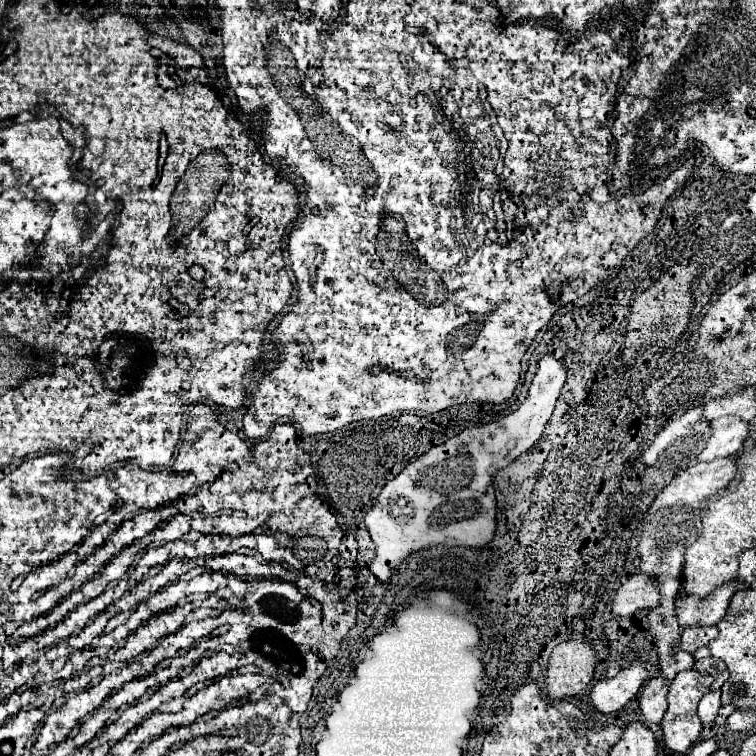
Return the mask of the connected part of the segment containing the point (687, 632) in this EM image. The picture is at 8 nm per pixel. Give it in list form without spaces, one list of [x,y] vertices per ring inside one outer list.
[[[714,626],[710,628],[684,628],[682,630],[682,650],[694,652],[702,646],[708,646],[718,636],[718,630]]]

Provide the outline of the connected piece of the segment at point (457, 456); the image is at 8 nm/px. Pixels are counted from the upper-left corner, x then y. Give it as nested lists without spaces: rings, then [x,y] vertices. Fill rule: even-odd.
[[[554,352],[544,354],[538,362],[538,372],[532,380],[530,392],[518,410],[506,414],[498,422],[462,430],[458,436],[430,448],[420,458],[406,464],[398,476],[382,486],[376,504],[364,514],[366,528],[376,546],[370,570],[378,580],[386,582],[398,564],[414,550],[438,544],[480,548],[492,540],[496,530],[492,478],[498,470],[506,468],[508,462],[538,442],[554,412],[566,378],[566,366],[562,360],[558,360]]]

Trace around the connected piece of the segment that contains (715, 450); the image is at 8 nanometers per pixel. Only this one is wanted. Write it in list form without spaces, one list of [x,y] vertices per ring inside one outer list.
[[[724,416],[710,422],[710,438],[706,442],[706,448],[700,452],[698,462],[710,462],[716,458],[728,458],[734,456],[740,448],[744,438],[750,432],[750,424],[736,418],[736,416]]]

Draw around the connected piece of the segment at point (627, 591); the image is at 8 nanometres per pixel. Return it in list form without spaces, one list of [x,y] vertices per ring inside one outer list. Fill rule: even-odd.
[[[634,576],[612,598],[612,612],[616,616],[632,616],[636,610],[652,608],[660,604],[656,584],[648,576]]]

